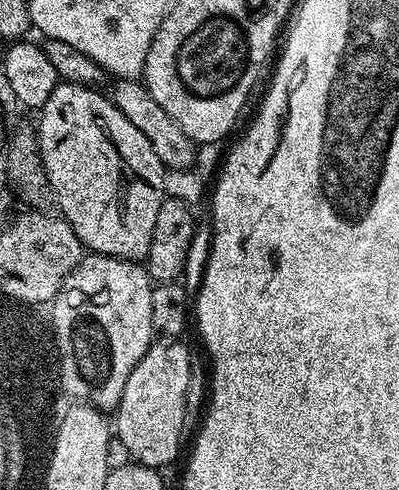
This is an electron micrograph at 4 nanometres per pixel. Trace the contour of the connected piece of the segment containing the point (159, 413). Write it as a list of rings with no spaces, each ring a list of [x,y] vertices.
[[[185,341],[155,342],[132,368],[124,396],[116,411],[116,436],[140,466],[163,468],[182,446],[182,425],[186,422],[186,393],[190,390],[190,350]]]

